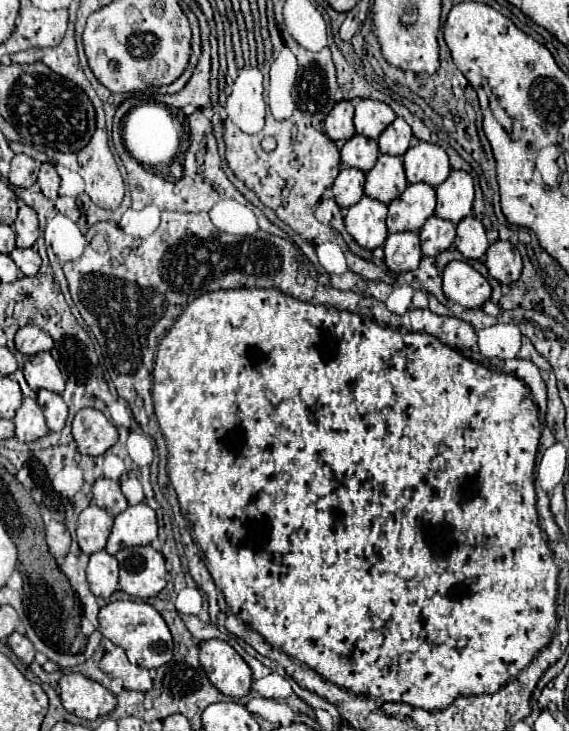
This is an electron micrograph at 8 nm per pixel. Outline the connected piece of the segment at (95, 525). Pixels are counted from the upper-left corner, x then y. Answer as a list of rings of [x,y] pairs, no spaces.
[[[94,501],[80,513],[80,519],[78,519],[78,529],[76,529],[76,535],[78,535],[78,545],[80,549],[86,553],[86,555],[92,555],[96,551],[102,551],[106,541],[108,541],[108,535],[110,535],[110,529],[112,529],[112,523],[114,523],[114,517],[98,507]]]

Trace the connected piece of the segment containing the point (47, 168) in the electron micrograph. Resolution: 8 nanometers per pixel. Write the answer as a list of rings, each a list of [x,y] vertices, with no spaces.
[[[42,163],[40,167],[40,173],[38,173],[38,185],[42,189],[42,193],[48,197],[48,199],[58,199],[58,187],[60,187],[60,177],[54,169],[52,163]]]

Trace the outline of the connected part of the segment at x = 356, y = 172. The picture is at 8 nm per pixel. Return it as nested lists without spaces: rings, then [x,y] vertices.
[[[344,167],[332,185],[332,193],[338,207],[348,209],[356,205],[364,195],[364,173],[360,169]]]

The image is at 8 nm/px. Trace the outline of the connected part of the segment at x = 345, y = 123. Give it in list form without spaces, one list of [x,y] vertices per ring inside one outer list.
[[[338,101],[334,105],[334,109],[326,115],[324,119],[324,131],[332,141],[348,141],[350,137],[354,137],[354,125],[352,125],[352,115],[354,115],[354,107],[350,101]]]

